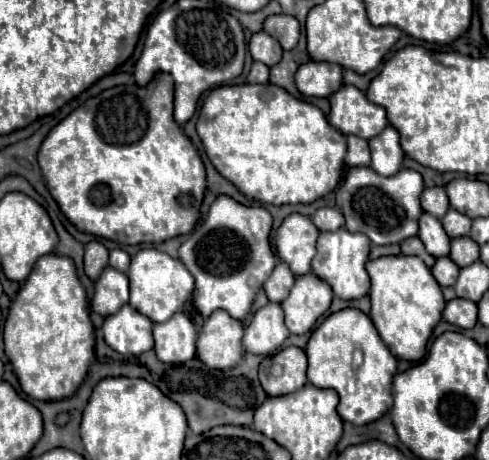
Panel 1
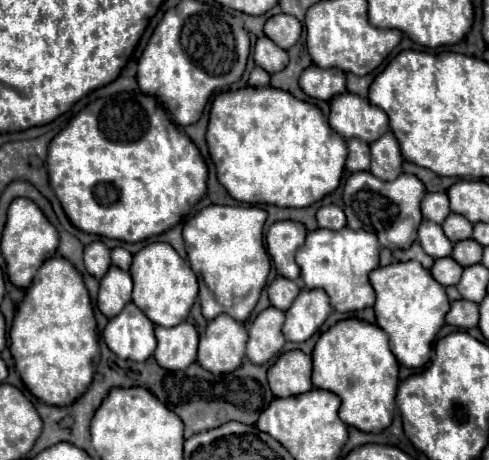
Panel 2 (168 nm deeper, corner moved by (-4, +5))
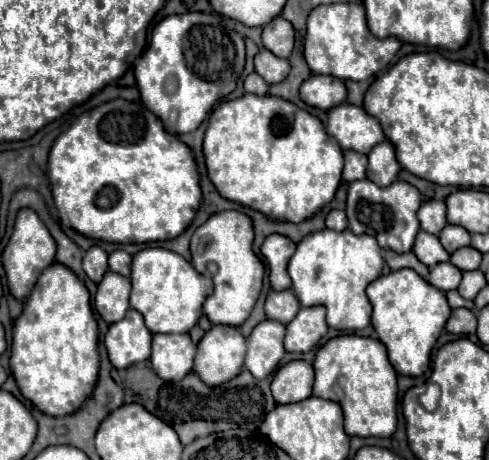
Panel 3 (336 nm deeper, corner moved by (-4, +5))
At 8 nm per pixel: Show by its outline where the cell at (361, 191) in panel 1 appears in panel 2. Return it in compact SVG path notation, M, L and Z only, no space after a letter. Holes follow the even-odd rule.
M354 172L350 174L350 178L344 184L344 214L348 218L348 228L352 230L366 230L372 232L380 238L380 244L394 250L394 248L406 248L416 240L416 230L422 222L422 214L420 214L420 200L424 196L424 184L412 176L412 174L400 174L396 180L390 182L382 182L376 176L372 176L370 172ZM410 222L412 230L408 234L408 240L402 244L394 244L390 242L390 228Z

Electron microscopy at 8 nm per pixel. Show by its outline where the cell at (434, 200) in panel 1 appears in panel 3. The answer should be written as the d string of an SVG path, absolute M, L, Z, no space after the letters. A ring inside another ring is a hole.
M426 200L418 210L418 220L422 230L438 234L444 228L444 224L448 224L444 200Z

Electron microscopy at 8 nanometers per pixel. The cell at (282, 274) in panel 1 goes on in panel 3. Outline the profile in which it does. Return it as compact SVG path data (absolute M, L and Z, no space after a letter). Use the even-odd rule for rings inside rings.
M270 290L266 298L266 316L270 320L280 320L282 324L288 324L292 316L300 310L300 302L292 290Z

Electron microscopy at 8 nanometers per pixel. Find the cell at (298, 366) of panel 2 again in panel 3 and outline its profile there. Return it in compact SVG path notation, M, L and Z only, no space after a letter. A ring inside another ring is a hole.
M292 360L278 368L272 378L272 396L278 404L300 402L312 396L312 380L314 370L312 364L304 360Z

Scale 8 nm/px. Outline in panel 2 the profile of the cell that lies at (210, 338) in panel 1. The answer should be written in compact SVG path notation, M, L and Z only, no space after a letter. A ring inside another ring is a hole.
M220 314L200 336L198 364L216 374L234 372L242 364L246 340L248 332L244 324L232 320L226 314Z

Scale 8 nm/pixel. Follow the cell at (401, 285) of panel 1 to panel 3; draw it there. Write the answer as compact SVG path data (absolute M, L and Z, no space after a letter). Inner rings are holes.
M402 268L370 282L366 294L374 308L372 326L378 334L378 340L388 348L390 364L404 376L422 376L430 368L432 348L452 312L444 292L432 288L432 284L428 284L412 268Z

